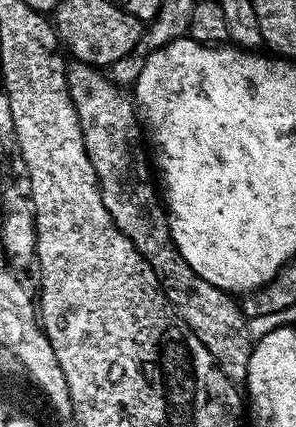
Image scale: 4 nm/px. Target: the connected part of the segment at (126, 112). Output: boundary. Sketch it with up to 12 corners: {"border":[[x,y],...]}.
{"border":[[74,61],[69,95],[113,223],[227,380],[254,347],[234,295],[183,260],[134,99]]}

